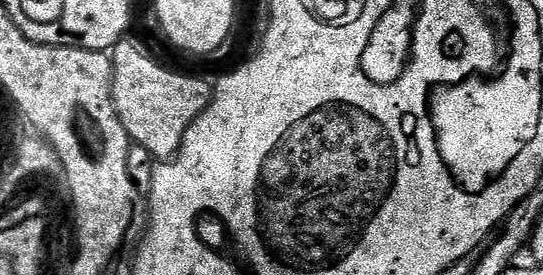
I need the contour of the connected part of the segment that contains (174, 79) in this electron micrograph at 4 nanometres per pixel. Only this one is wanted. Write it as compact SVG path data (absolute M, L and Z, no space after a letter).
M122 38L111 51L115 112L130 139L147 153L154 154L154 159L176 158L181 153L185 133L212 102L214 87L201 78L160 66L145 51L143 43L131 39Z

